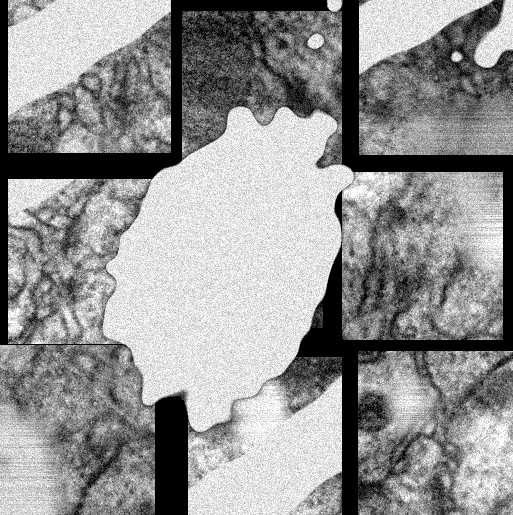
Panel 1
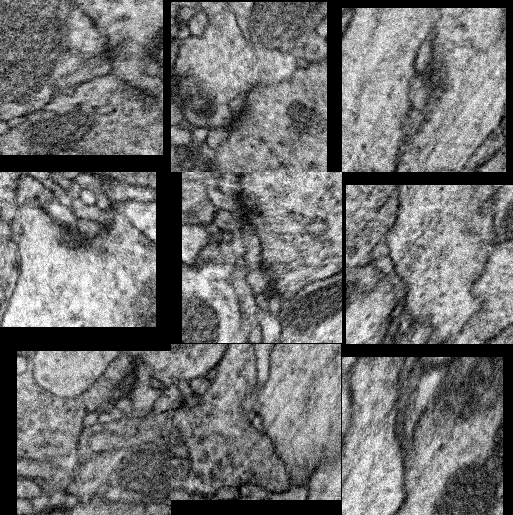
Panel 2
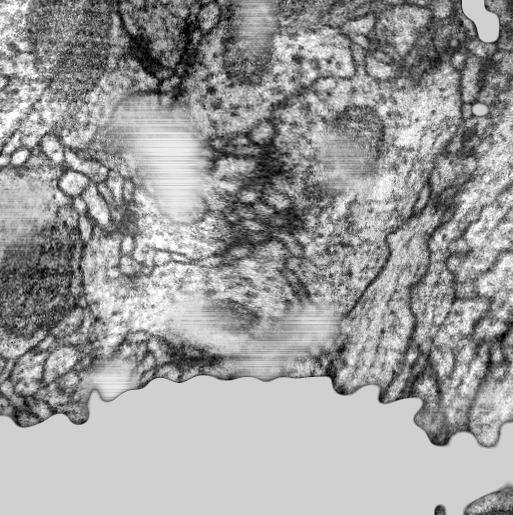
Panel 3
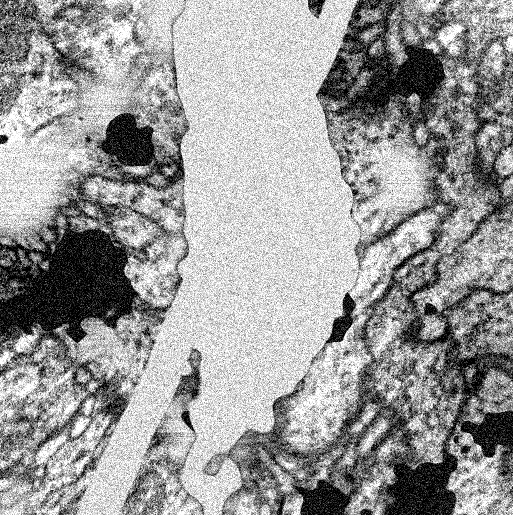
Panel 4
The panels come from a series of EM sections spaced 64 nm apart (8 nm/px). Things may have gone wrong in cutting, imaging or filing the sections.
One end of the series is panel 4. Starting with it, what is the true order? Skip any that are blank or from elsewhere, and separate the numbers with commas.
4, 3, 1, 2

